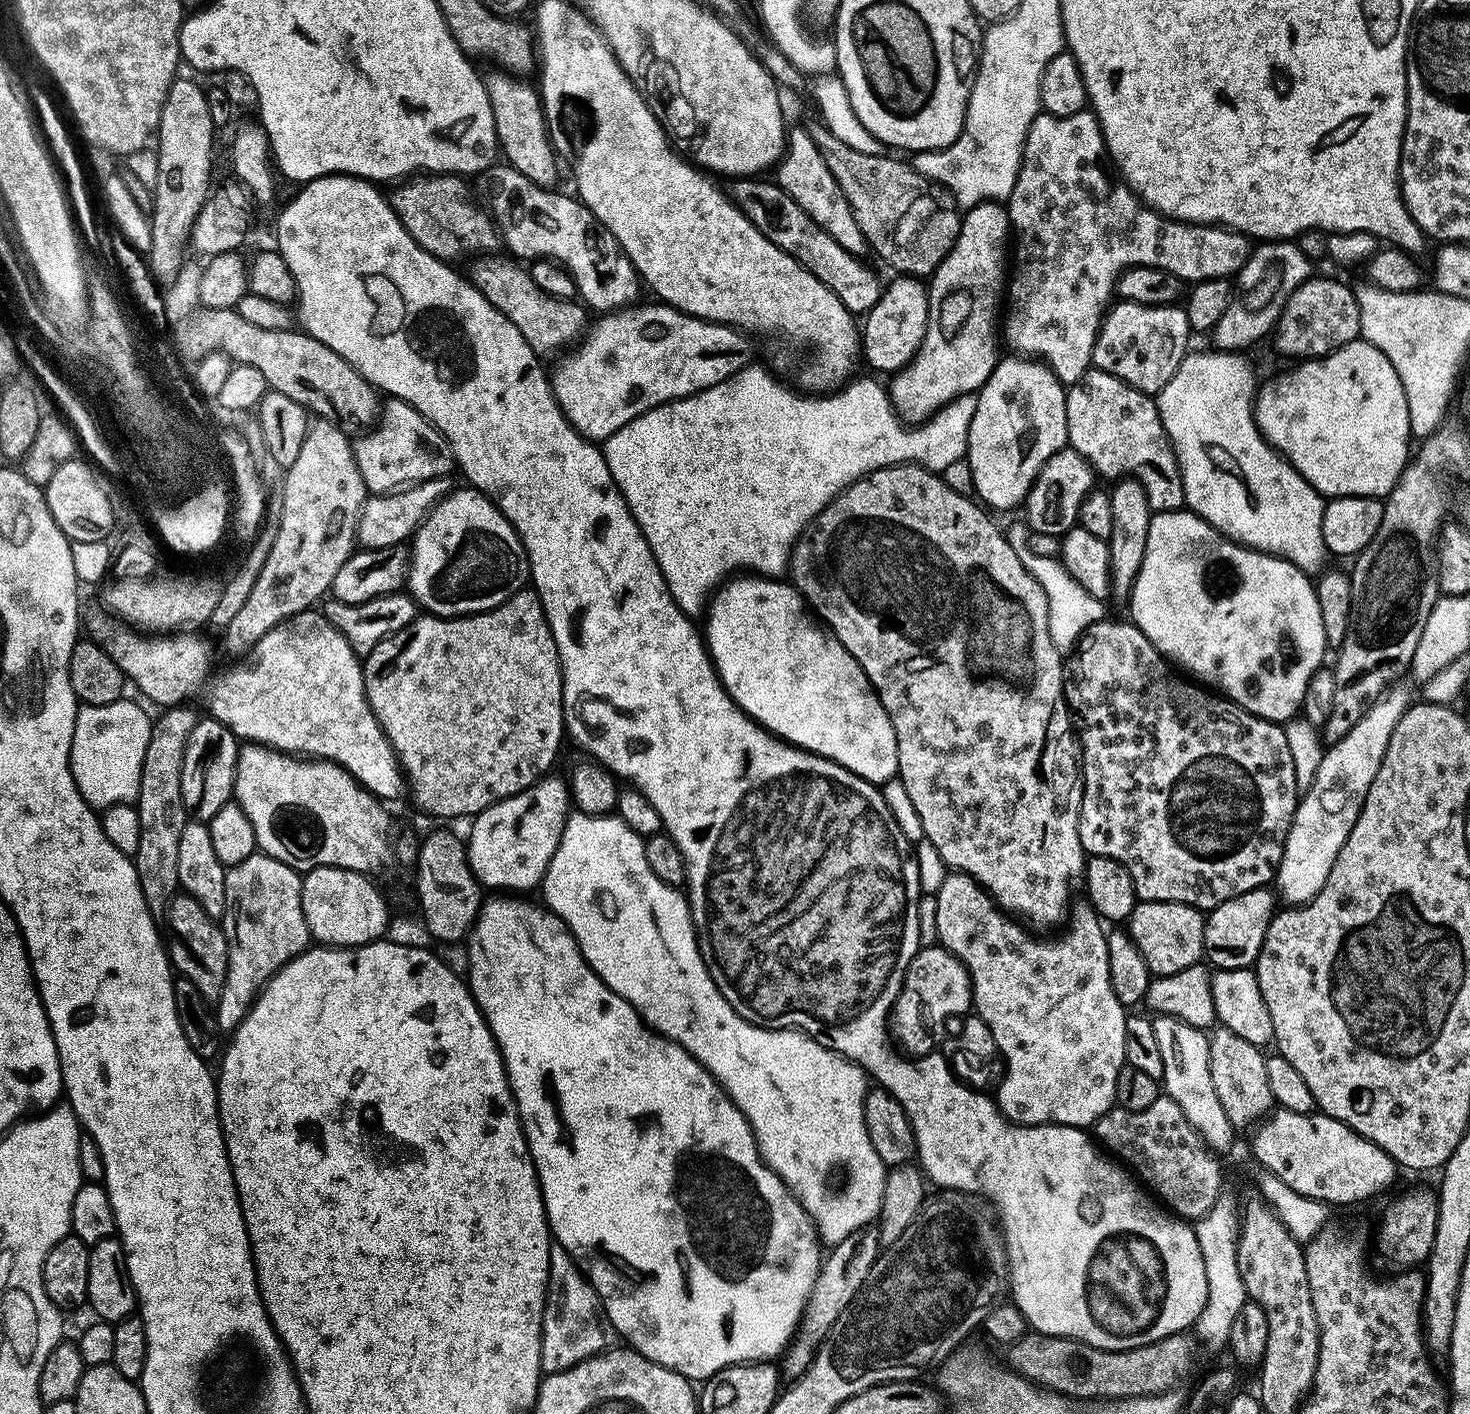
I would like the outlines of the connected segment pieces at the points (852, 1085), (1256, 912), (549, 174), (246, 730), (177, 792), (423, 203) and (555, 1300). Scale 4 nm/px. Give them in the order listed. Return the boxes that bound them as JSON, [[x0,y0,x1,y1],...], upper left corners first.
[[542,810,886,1246],[1203,886,1278,970],[482,70,560,189],[208,608,406,800],[134,706,198,918],[390,174,502,262],[541,1243,617,1373]]

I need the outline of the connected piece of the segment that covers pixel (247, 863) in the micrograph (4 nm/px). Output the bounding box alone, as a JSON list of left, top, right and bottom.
[214,850,310,1034]

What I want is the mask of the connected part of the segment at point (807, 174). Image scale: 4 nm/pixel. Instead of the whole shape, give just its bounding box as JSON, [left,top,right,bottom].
[774,126,869,258]

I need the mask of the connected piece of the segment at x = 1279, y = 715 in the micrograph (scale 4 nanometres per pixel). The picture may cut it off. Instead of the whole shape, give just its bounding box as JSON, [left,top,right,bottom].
[1131,508,1330,722]

